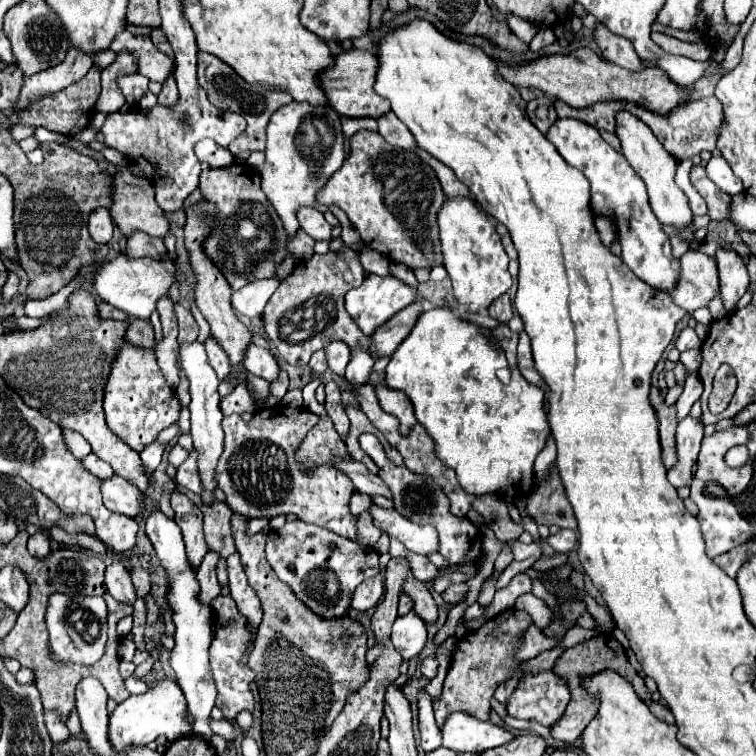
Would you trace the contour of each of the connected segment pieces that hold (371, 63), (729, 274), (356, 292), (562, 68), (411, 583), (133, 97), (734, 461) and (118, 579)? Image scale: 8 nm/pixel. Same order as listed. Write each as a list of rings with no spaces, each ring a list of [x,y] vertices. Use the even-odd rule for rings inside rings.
[[[349,50],[333,56],[333,66],[325,70],[323,76],[319,76],[321,88],[325,96],[329,98],[329,104],[341,114],[341,116],[371,116],[379,118],[381,114],[389,112],[389,102],[375,94],[375,72],[377,72],[377,56],[367,50]]]
[[[725,248],[715,252],[715,262],[719,268],[719,290],[725,310],[733,314],[737,300],[747,292],[749,286],[747,268],[735,250],[725,250]]]
[[[369,274],[363,280],[363,286],[353,288],[345,294],[345,308],[351,314],[351,318],[355,320],[355,324],[361,328],[361,332],[365,336],[371,336],[375,332],[375,328],[379,328],[381,324],[385,324],[391,316],[395,316],[399,310],[407,308],[411,302],[415,302],[419,298],[417,290],[407,286],[405,282],[401,282],[395,276],[377,276],[377,274]]]
[[[579,48],[571,54],[555,54],[555,56],[541,56],[537,60],[531,60],[523,66],[505,66],[497,64],[499,74],[515,84],[515,86],[527,86],[527,88],[539,88],[545,94],[567,102],[573,108],[585,108],[595,102],[603,100],[625,100],[633,104],[643,104],[647,110],[657,114],[667,114],[675,106],[689,102],[687,90],[675,86],[663,70],[647,68],[643,72],[631,72],[623,70],[621,66],[615,66],[613,62],[603,60],[597,56],[591,48]]]
[[[411,576],[403,584],[403,592],[413,598],[415,614],[419,614],[425,622],[435,622],[437,620],[437,604],[435,604],[429,588],[423,582],[419,582],[415,576]]]
[[[123,74],[117,78],[117,86],[125,94],[125,100],[129,106],[135,106],[139,98],[147,92],[149,78],[143,78],[141,74]]]
[[[735,446],[731,452],[727,452],[725,460],[727,460],[727,464],[733,466],[733,468],[743,466],[745,460],[747,460],[747,448],[743,448],[743,446]]]
[[[115,558],[115,560],[107,566],[105,584],[107,584],[107,590],[109,590],[119,602],[125,602],[125,604],[133,604],[133,602],[135,602],[137,594],[135,594],[135,588],[133,588],[133,584],[131,584],[131,572],[125,568],[123,558]]]

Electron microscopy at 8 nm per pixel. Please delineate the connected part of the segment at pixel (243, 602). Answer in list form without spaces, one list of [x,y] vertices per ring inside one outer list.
[[[239,554],[227,558],[227,574],[229,574],[229,590],[239,608],[239,612],[247,618],[247,622],[257,628],[261,622],[261,602],[257,594],[247,584],[247,576],[239,562]]]

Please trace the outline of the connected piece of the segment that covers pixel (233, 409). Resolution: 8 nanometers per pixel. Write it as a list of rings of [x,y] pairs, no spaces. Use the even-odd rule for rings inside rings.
[[[239,384],[229,396],[223,398],[221,402],[221,408],[225,414],[243,414],[243,412],[255,412],[255,406],[253,406],[253,400],[247,392],[247,386]]]

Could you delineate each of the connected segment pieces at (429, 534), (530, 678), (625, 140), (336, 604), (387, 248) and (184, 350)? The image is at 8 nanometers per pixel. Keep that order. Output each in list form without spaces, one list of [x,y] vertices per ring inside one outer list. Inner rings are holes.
[[[371,504],[367,512],[371,514],[373,524],[381,532],[387,532],[391,538],[397,538],[407,550],[417,554],[437,552],[437,532],[433,526],[413,524],[393,508],[381,508],[377,504]]]
[[[553,672],[525,674],[507,702],[507,712],[513,718],[553,726],[565,712],[567,702],[569,688]]]
[[[627,112],[615,114],[615,120],[617,120],[615,134],[621,140],[621,152],[627,158],[627,162],[631,164],[631,168],[645,182],[647,194],[649,194],[649,204],[651,204],[655,216],[659,218],[661,224],[673,224],[675,228],[679,228],[683,238],[687,238],[691,242],[693,232],[689,232],[687,226],[693,220],[693,214],[687,204],[687,196],[675,184],[675,168],[677,168],[675,158],[671,158],[671,154],[667,154],[667,150],[663,150],[663,144],[653,136],[651,128],[647,124],[639,122],[639,118],[635,118],[633,114],[627,114]]]
[[[301,520],[287,522],[281,530],[271,530],[267,534],[267,562],[275,570],[275,574],[291,586],[291,590],[303,600],[305,606],[309,606],[315,614],[321,618],[339,618],[345,616],[349,610],[349,600],[353,590],[369,576],[379,574],[379,554],[373,548],[361,548],[357,542],[351,542],[349,538],[343,538],[335,532],[329,532],[325,528],[319,528],[315,524],[305,524]]]
[[[363,130],[351,138],[351,154],[343,162],[343,166],[329,178],[327,186],[319,190],[317,196],[319,204],[335,204],[339,206],[355,230],[361,234],[363,242],[369,244],[373,250],[385,254],[393,262],[401,262],[409,268],[433,268],[443,262],[441,258],[441,244],[439,244],[439,228],[437,228],[437,212],[445,202],[445,194],[435,172],[429,166],[429,180],[427,180],[427,164],[419,160],[419,156],[411,150],[399,150],[383,140],[379,132]]]
[[[195,340],[195,342],[181,342],[179,346],[179,356],[181,356],[181,370],[185,372],[187,380],[189,380],[189,394],[191,394],[191,436],[193,436],[193,446],[199,452],[199,476],[201,476],[201,484],[203,484],[203,502],[211,504],[213,502],[213,490],[215,490],[215,482],[213,482],[213,474],[215,474],[215,466],[217,460],[223,452],[223,430],[221,430],[221,420],[223,420],[223,412],[219,408],[219,378],[213,372],[213,368],[207,362],[207,354],[205,354],[205,346],[203,342]]]

